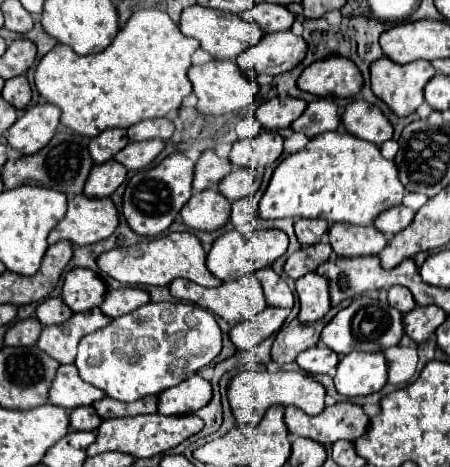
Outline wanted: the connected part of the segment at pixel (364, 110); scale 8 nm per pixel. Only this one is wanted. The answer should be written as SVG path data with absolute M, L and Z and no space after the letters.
M352 101L342 113L342 125L354 137L382 145L392 139L392 125L384 113L368 101Z

